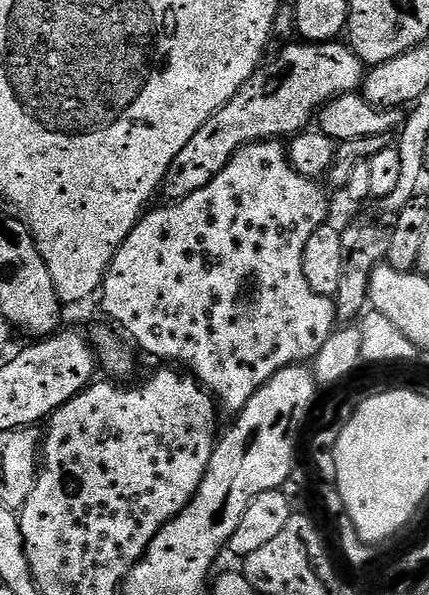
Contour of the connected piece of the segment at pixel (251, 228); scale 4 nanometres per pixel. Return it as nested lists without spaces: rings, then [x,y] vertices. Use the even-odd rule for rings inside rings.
[[[281,140],[257,141],[246,145],[240,151],[236,151],[228,167],[224,167],[224,171],[220,171],[220,175],[216,175],[216,179],[212,179],[208,187],[188,195],[182,201],[163,204],[163,209],[151,208],[139,220],[138,226],[126,236],[124,243],[116,251],[106,277],[102,280],[100,298],[102,297],[103,311],[111,317],[109,320],[123,334],[130,333],[129,340],[135,346],[138,344],[148,356],[167,357],[170,360],[167,362],[181,367],[189,376],[195,377],[225,412],[227,409],[230,415],[241,413],[248,399],[256,395],[258,388],[266,385],[268,379],[275,377],[281,369],[286,369],[289,365],[306,363],[314,358],[320,347],[328,343],[328,335],[336,328],[333,300],[316,295],[316,291],[308,287],[308,279],[304,279],[304,247],[308,247],[312,231],[327,224],[329,217],[326,216],[330,213],[330,201],[326,198],[325,191],[318,185],[321,184],[315,178],[300,175],[292,168],[287,146]]]

